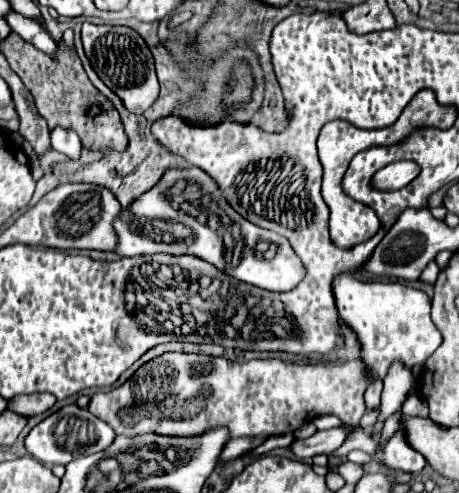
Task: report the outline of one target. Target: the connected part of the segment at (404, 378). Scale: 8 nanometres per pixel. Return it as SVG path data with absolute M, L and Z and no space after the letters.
M399 362L391 366L391 372L385 376L383 380L383 394L381 394L381 416L377 420L377 424L373 426L371 430L371 436L377 438L381 434L381 428L383 428L383 422L387 416L391 416L399 404L403 404L405 400L405 394L409 392L411 384L413 384L413 376L411 376L411 370L401 366Z

